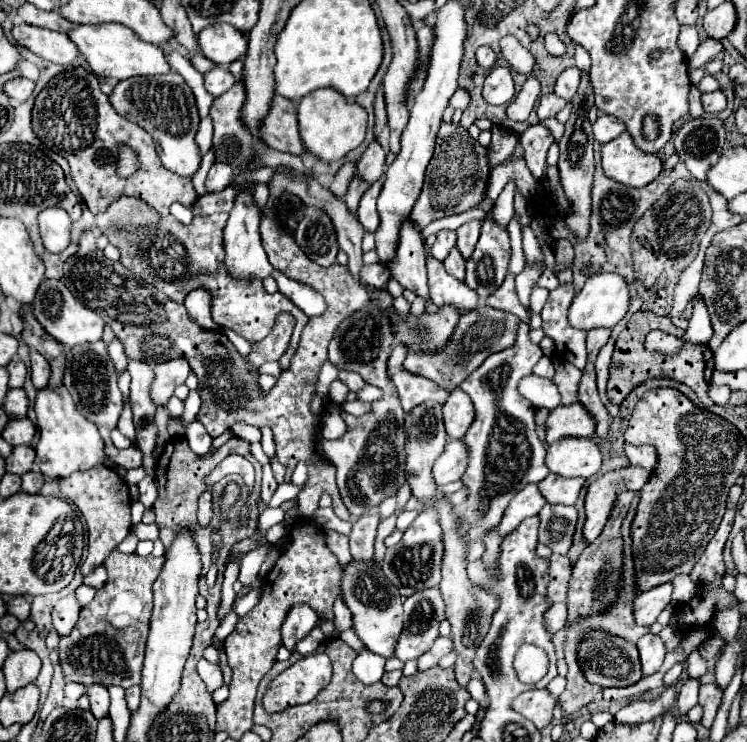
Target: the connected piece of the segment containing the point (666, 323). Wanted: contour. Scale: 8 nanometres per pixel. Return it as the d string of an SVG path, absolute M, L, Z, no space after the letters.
M636 311L630 317L626 329L616 339L616 347L614 347L614 355L612 355L612 363L610 363L610 377L608 377L608 399L614 405L620 405L634 387L638 387L638 385L642 385L654 377L658 377L658 379L668 377L668 379L674 379L678 383L688 385L698 395L702 405L710 407L712 401L708 397L708 385L710 385L710 377L714 371L714 359L712 359L710 347L708 345L696 345L696 343L688 341L688 343L684 343L684 349L680 353L676 353L674 357L666 357L660 353L648 353L644 349L644 337L652 329L660 329L660 331L672 333L676 337L684 335L684 331L678 329L670 321L670 317L660 317L660 315L648 313L648 311Z

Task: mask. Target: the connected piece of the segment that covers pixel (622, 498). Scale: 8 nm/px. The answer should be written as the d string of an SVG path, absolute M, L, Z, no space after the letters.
M636 491L618 493L614 509L612 509L608 523L604 525L600 537L596 537L578 557L578 561L572 569L570 583L568 583L568 621L576 621L580 615L592 615L596 611L606 611L614 603L614 599L618 595L618 587L620 587L620 569L622 569L620 525L622 525L622 519L624 519L634 495L636 495Z

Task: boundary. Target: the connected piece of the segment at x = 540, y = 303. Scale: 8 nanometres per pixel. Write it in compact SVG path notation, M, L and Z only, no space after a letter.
M536 287L536 289L532 291L532 295L530 295L530 307L532 307L532 311L540 313L542 307L544 307L544 303L546 303L546 299L548 299L548 289Z

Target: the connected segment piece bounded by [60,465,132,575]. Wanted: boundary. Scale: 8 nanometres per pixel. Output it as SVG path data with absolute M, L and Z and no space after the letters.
M96 465L94 469L86 471L86 473L74 473L74 475L66 477L66 479L62 479L60 481L60 491L86 517L86 525L88 525L88 557L82 563L80 571L82 571L82 575L88 575L100 563L104 563L104 559L130 533L130 527L132 527L132 521L130 521L130 503L132 503L130 491L128 491L126 481L116 471L112 471L112 467L108 467L108 465Z

